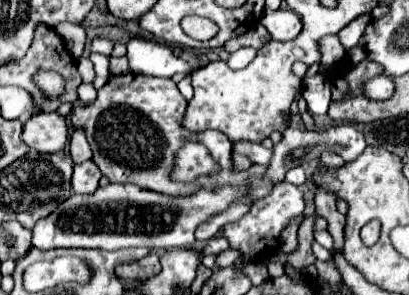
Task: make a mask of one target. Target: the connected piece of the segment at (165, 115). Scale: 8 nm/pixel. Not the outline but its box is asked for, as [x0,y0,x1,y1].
[71,74,273,240]

